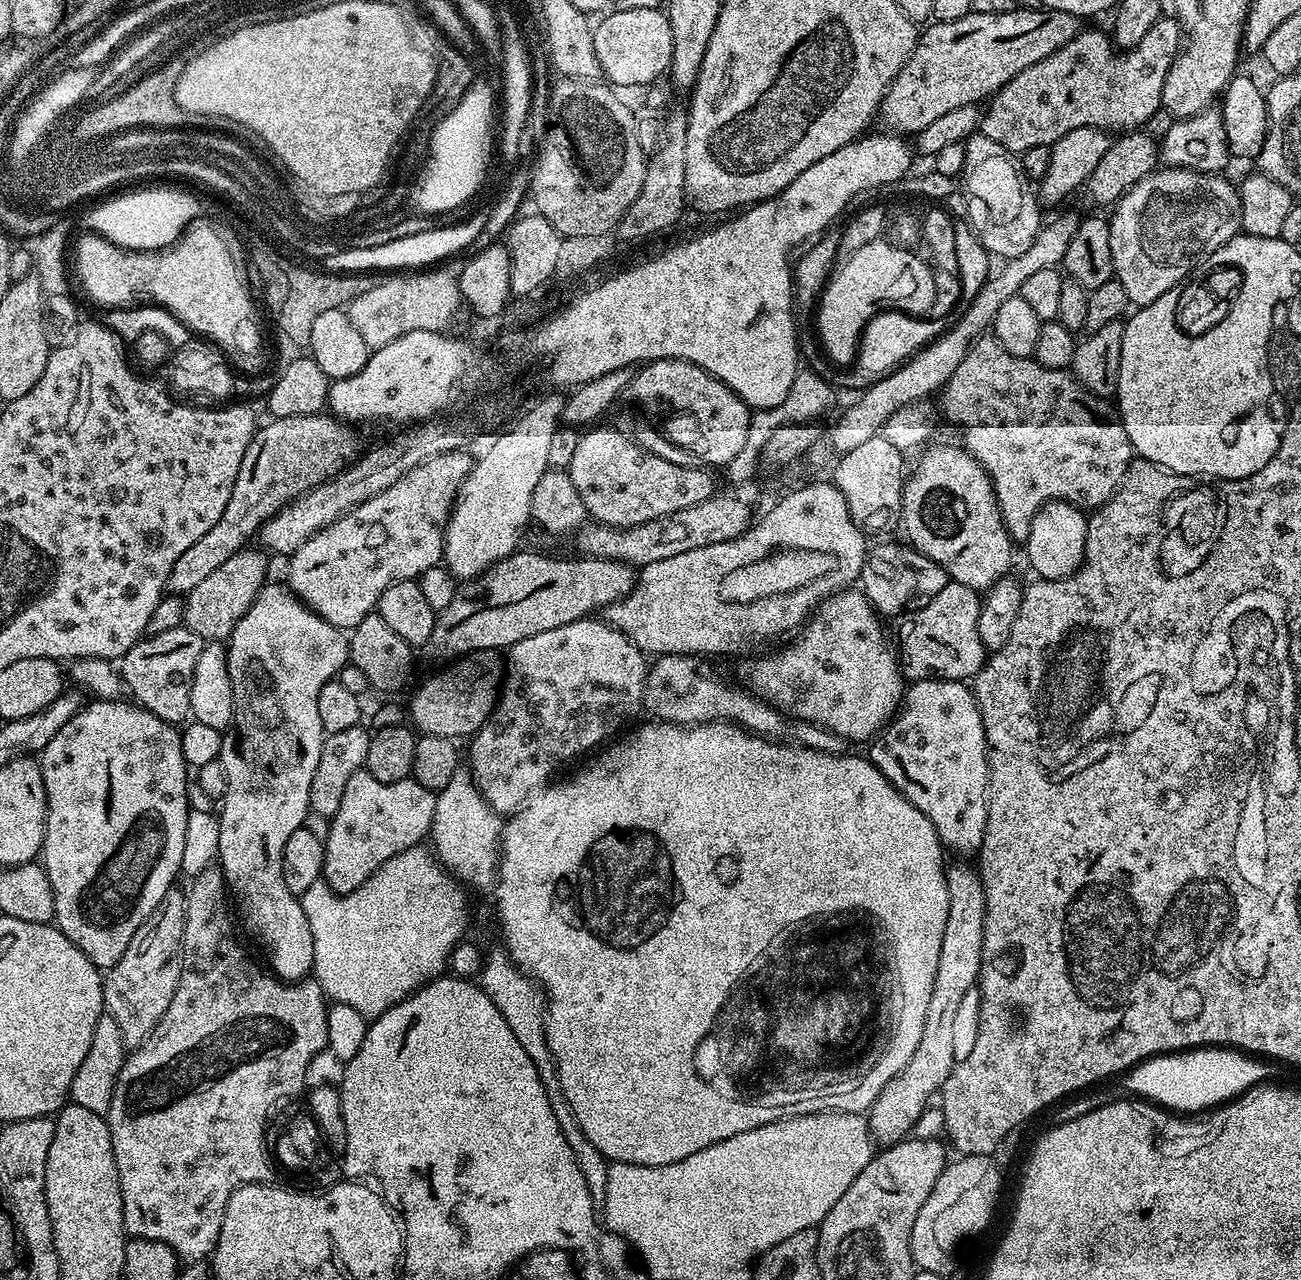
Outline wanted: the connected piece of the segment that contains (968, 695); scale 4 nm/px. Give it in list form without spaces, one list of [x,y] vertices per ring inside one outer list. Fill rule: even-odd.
[[[959,680],[909,683],[902,709],[867,748],[867,759],[914,807],[930,818],[941,845],[949,853],[972,857],[979,853],[988,817],[988,743],[984,737],[980,708],[973,689],[967,683]]]

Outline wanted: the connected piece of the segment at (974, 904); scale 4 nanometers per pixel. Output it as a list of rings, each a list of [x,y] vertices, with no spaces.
[[[975,867],[952,868],[946,872],[948,876],[948,917],[946,918],[946,934],[942,938],[942,954],[938,954],[938,974],[934,974],[934,990],[930,994],[930,1007],[926,1010],[926,1022],[922,1026],[922,1038],[918,1038],[918,1050],[914,1050],[914,1058],[898,1075],[892,1079],[878,1094],[874,1106],[866,1113],[866,1128],[877,1140],[877,1145],[887,1146],[905,1139],[915,1129],[918,1118],[924,1109],[929,1107],[928,1100],[937,1095],[943,1088],[946,1078],[952,1073],[952,1066],[958,1059],[956,1052],[956,1015],[968,996],[968,991],[975,989],[980,974],[980,951],[982,950],[982,934],[984,933],[984,915],[986,914],[986,898],[984,884],[980,881],[980,873]]]

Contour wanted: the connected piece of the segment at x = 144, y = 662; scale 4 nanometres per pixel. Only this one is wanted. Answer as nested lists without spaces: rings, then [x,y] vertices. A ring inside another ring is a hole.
[[[178,627],[162,630],[162,634],[145,635],[119,661],[118,671],[125,689],[132,691],[131,699],[150,714],[162,718],[167,724],[180,726],[190,716],[190,686],[198,654],[202,654],[205,640],[194,630]]]

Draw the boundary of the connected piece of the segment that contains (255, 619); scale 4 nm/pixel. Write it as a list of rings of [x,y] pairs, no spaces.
[[[265,583],[263,590],[254,598],[250,610],[242,614],[242,618],[234,626],[230,643],[227,645],[228,669],[230,670],[230,682],[232,683],[232,723],[234,733],[240,740],[225,739],[222,750],[220,751],[220,761],[226,770],[226,794],[222,798],[224,804],[224,813],[219,813],[220,833],[218,834],[218,867],[224,874],[224,883],[227,891],[231,893],[240,903],[240,912],[244,915],[244,924],[248,927],[248,932],[264,947],[264,952],[268,955],[267,967],[275,975],[279,976],[285,982],[295,982],[303,980],[312,972],[312,963],[314,962],[314,934],[310,934],[310,922],[306,922],[306,914],[302,914],[299,896],[294,895],[290,886],[286,886],[286,878],[282,874],[284,865],[284,851],[286,850],[286,841],[290,839],[290,834],[294,830],[305,827],[307,816],[310,816],[308,803],[310,802],[310,782],[314,782],[314,770],[318,770],[318,757],[322,755],[322,746],[326,735],[322,726],[322,718],[318,718],[318,694],[322,686],[330,679],[339,677],[340,669],[349,663],[348,654],[349,637],[341,629],[335,628],[330,622],[326,622],[317,612],[306,607],[296,595],[289,590],[283,583],[272,584]]]

